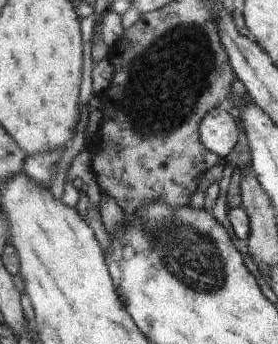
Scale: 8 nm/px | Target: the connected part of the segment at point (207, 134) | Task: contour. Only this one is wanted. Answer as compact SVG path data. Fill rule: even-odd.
M217 106L200 121L199 139L207 151L225 158L237 143L239 127L233 116Z

